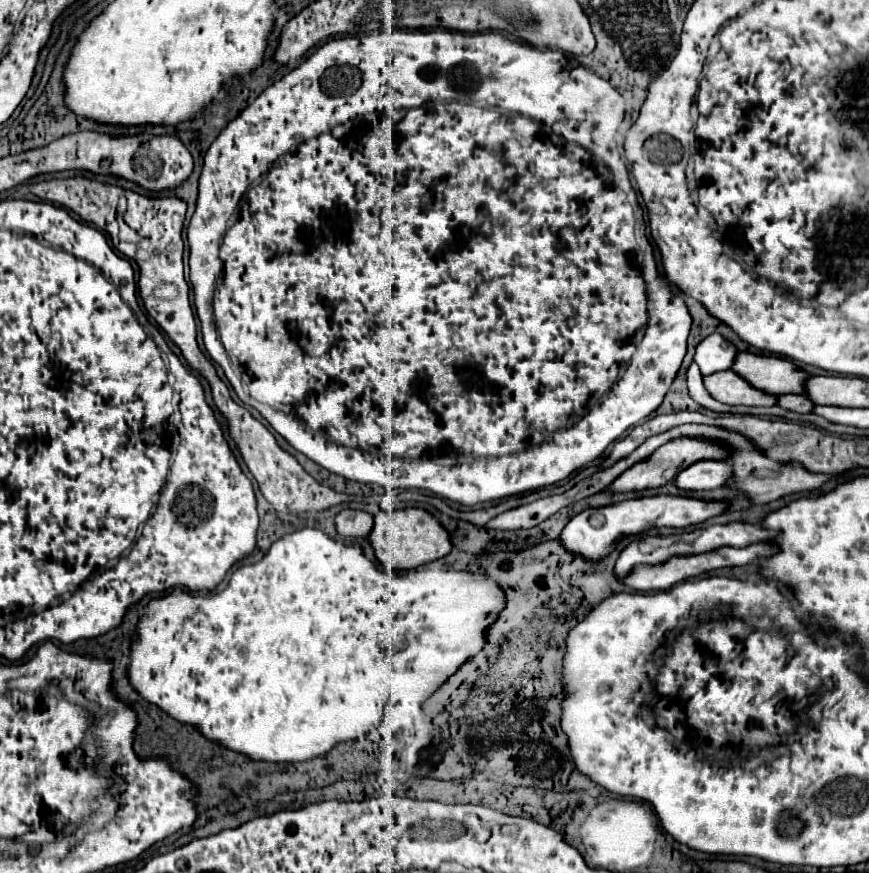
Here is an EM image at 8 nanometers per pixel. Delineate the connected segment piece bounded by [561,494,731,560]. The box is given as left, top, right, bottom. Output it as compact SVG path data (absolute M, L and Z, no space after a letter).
M657 494L657 496L641 496L633 500L623 500L617 504L601 506L601 508L587 508L563 528L561 532L561 542L567 546L567 550L589 556L593 560L599 560L607 556L613 548L615 542L621 540L621 536L627 534L639 534L651 528L661 528L661 526L671 526L671 528L687 528L693 524L701 524L711 516L723 514L731 504L729 502L705 502L699 498L689 498L689 496L671 496L671 494Z

